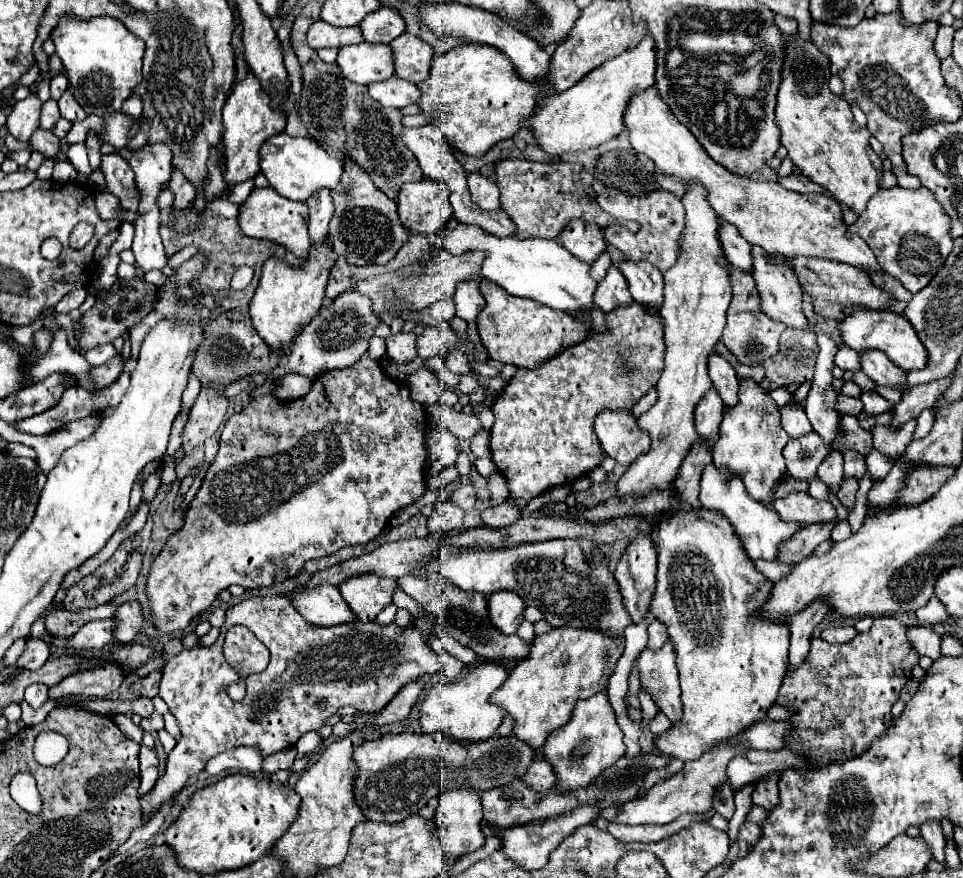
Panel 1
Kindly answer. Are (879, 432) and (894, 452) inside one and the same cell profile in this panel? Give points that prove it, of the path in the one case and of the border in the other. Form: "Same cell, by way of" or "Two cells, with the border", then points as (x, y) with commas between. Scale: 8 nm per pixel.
Same cell, by way of (889, 440)

